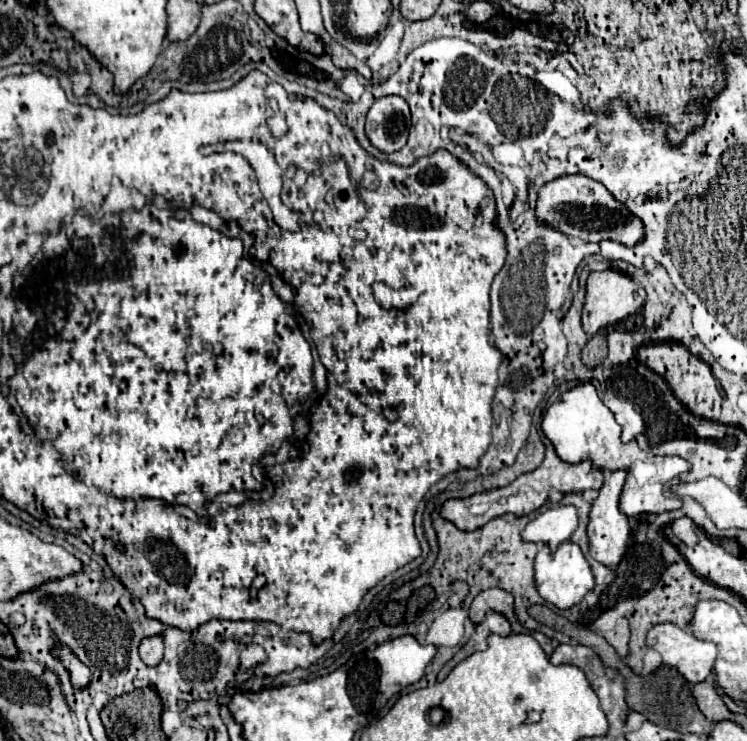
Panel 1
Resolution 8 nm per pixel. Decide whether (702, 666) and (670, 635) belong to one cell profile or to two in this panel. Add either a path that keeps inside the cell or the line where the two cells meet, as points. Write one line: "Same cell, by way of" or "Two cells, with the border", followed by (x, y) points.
Same cell, by way of (684, 652)

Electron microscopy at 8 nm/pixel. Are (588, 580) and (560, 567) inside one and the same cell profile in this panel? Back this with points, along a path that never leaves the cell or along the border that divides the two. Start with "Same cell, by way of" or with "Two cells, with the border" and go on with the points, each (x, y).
Same cell, by way of (574, 572)

